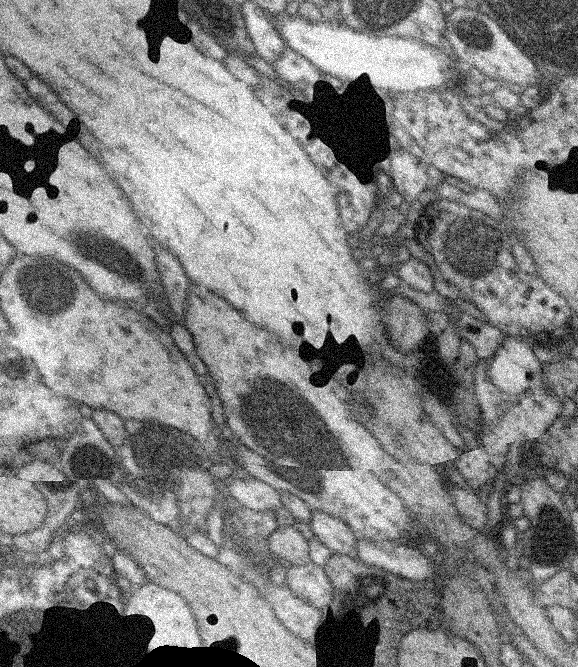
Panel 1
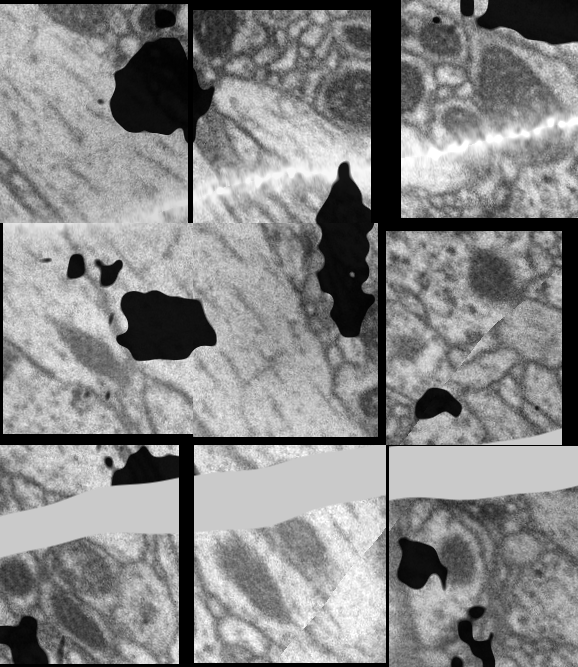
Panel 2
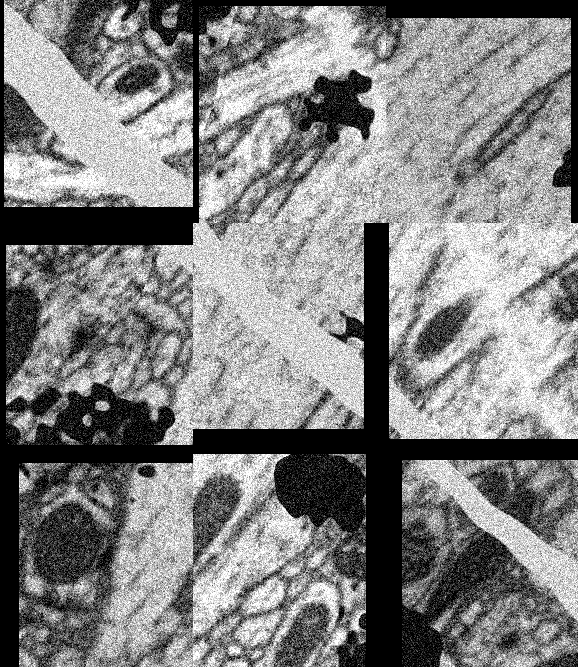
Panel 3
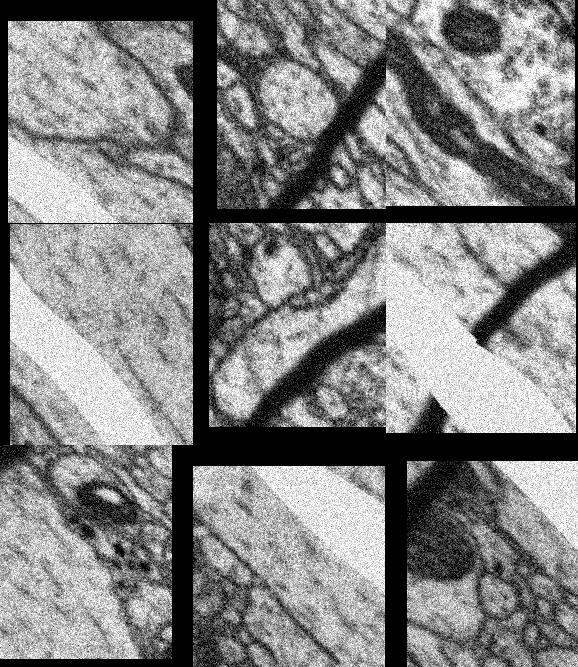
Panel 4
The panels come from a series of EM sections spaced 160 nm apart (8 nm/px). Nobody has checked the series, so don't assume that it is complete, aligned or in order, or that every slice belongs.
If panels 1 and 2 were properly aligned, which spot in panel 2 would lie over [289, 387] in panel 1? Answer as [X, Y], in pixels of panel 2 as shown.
[230, 463]

